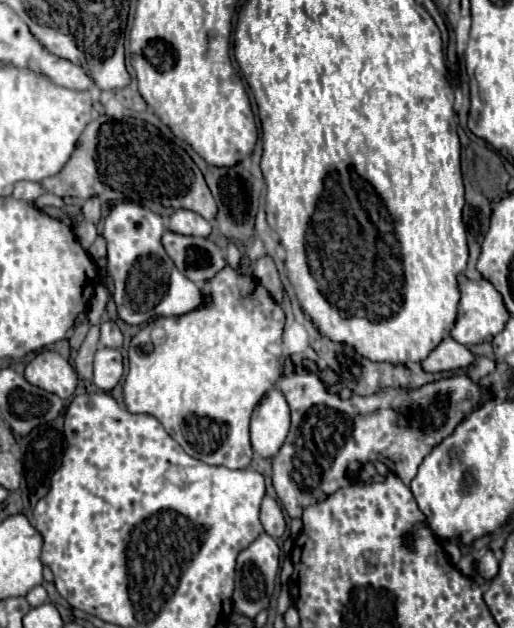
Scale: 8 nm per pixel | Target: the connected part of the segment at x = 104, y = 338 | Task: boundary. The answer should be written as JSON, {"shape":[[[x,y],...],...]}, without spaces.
{"shape":[[[106,320],[100,328],[100,346],[108,346],[108,348],[120,348],[124,344],[124,336],[118,328],[116,322]]]}

